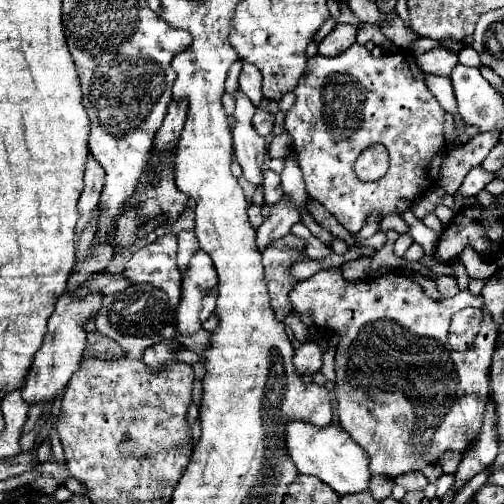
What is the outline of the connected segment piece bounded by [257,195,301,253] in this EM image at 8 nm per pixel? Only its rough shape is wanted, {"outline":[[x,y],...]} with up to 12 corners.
{"outline":[[283,195],[257,229],[257,249],[285,237],[299,219]]}

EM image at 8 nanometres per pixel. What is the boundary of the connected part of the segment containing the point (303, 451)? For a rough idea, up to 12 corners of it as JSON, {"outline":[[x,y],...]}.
{"outline":[[291,419],[299,473],[339,495],[369,489],[369,457],[341,427]]}

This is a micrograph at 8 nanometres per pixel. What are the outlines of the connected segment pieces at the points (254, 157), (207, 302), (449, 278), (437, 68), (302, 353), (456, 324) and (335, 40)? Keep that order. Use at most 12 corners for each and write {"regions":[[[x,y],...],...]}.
{"regions":[[[237,91],[233,149],[243,177],[263,189],[265,139],[251,125],[249,97]],[[197,251],[183,277],[177,333],[215,311],[217,271]],[[453,275],[437,279],[441,297],[459,293],[457,279]],[[435,47],[417,57],[423,73],[447,77],[457,53]],[[315,341],[295,347],[293,365],[301,377],[319,371],[323,359]],[[483,309],[453,315],[449,345],[465,351],[483,323]],[[337,25],[321,43],[319,55],[335,57],[355,43],[353,25]]]}

